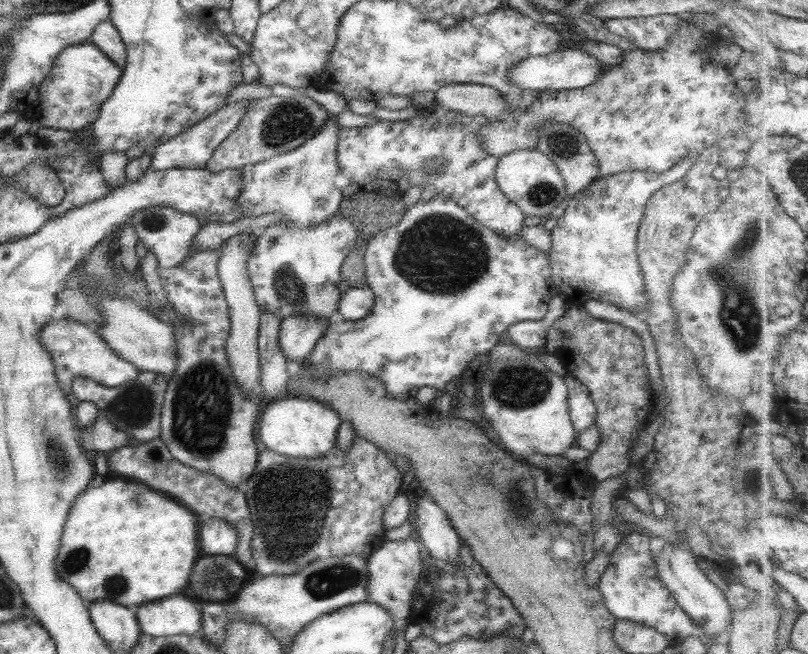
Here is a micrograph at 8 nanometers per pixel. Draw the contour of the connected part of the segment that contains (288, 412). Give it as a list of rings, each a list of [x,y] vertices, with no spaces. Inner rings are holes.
[[[288,395],[264,404],[261,408],[256,437],[267,450],[289,458],[317,458],[335,446],[335,435],[342,423],[339,415],[320,402]]]

